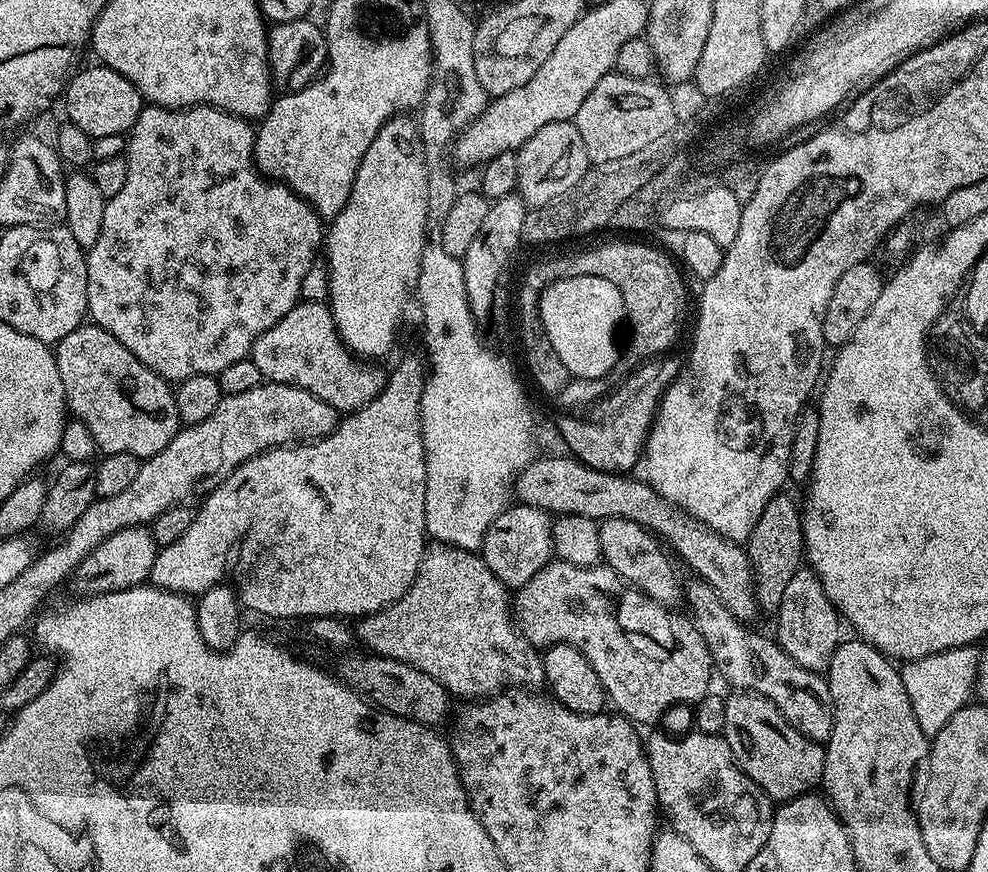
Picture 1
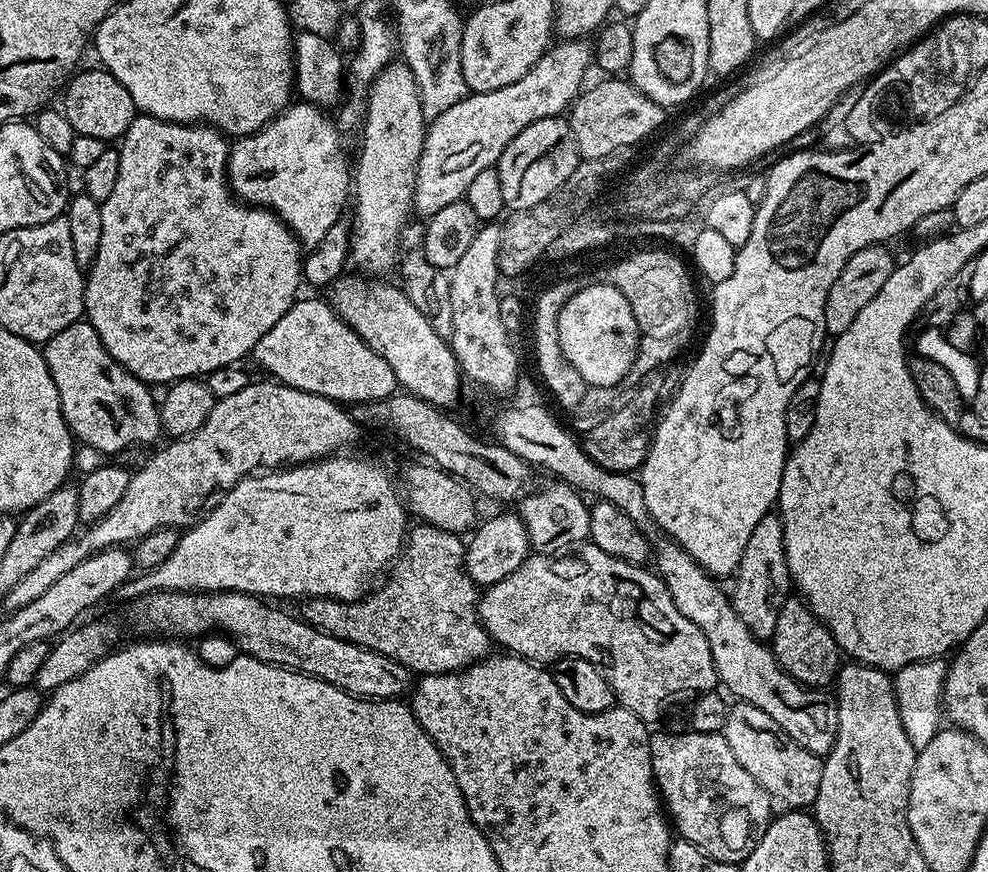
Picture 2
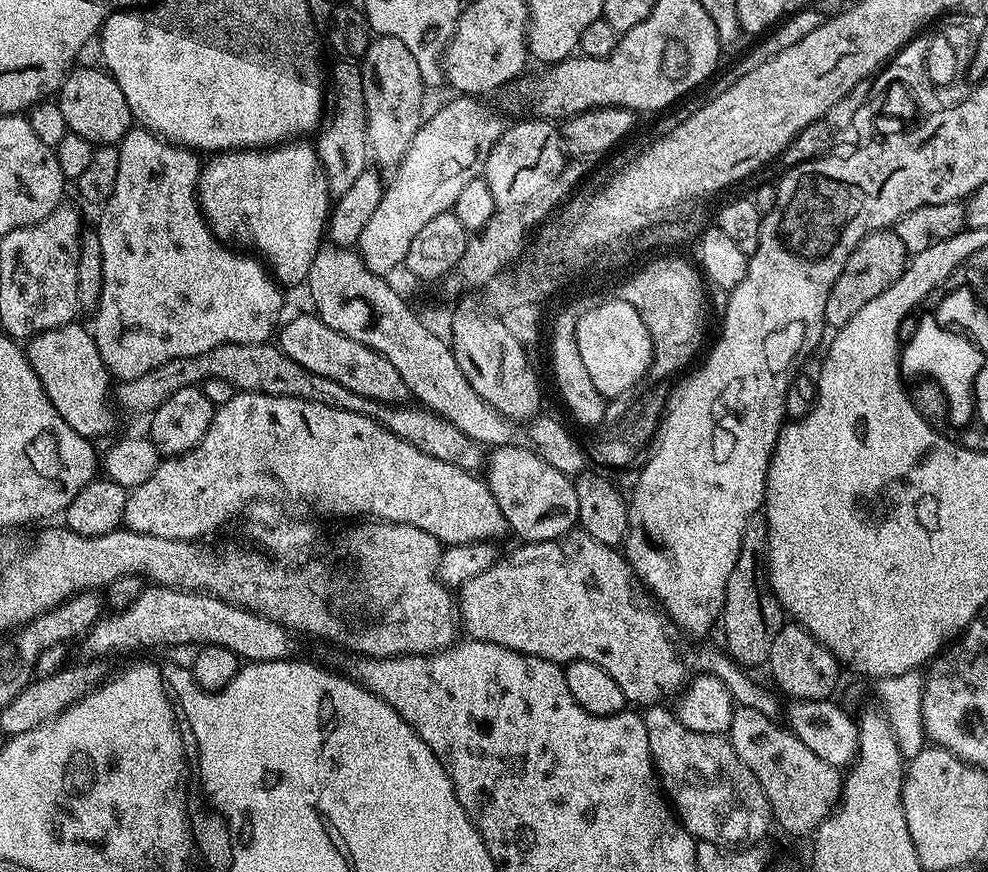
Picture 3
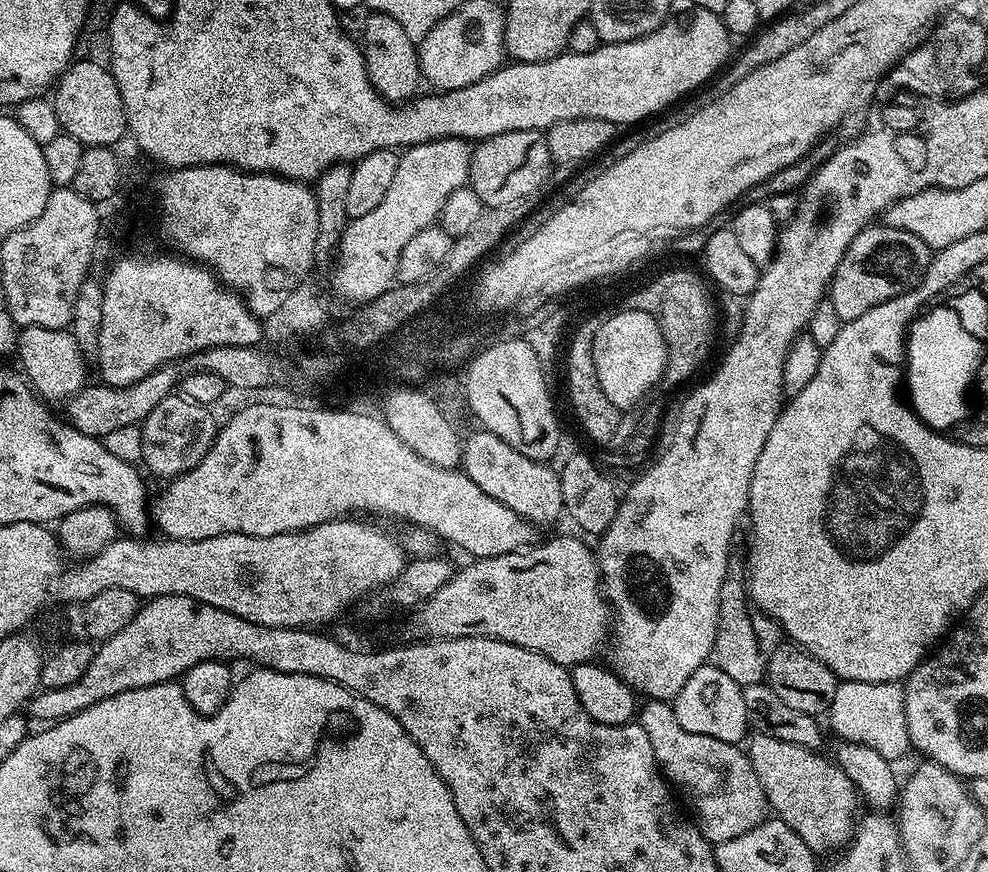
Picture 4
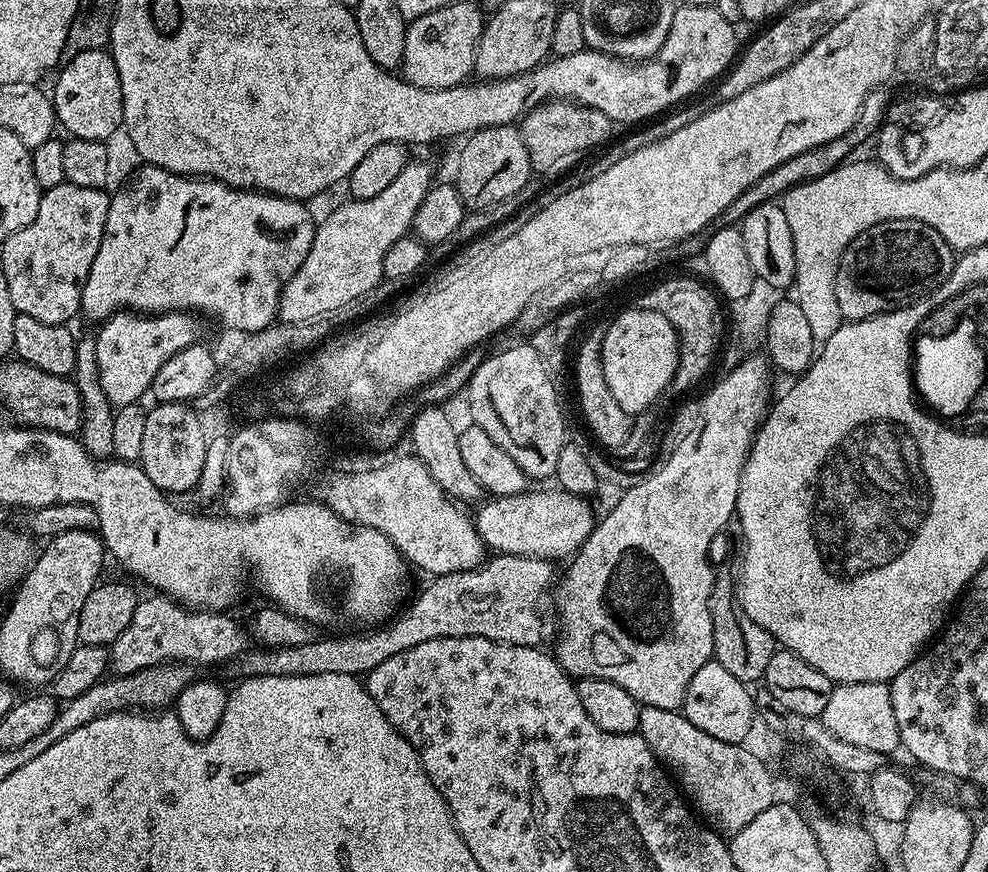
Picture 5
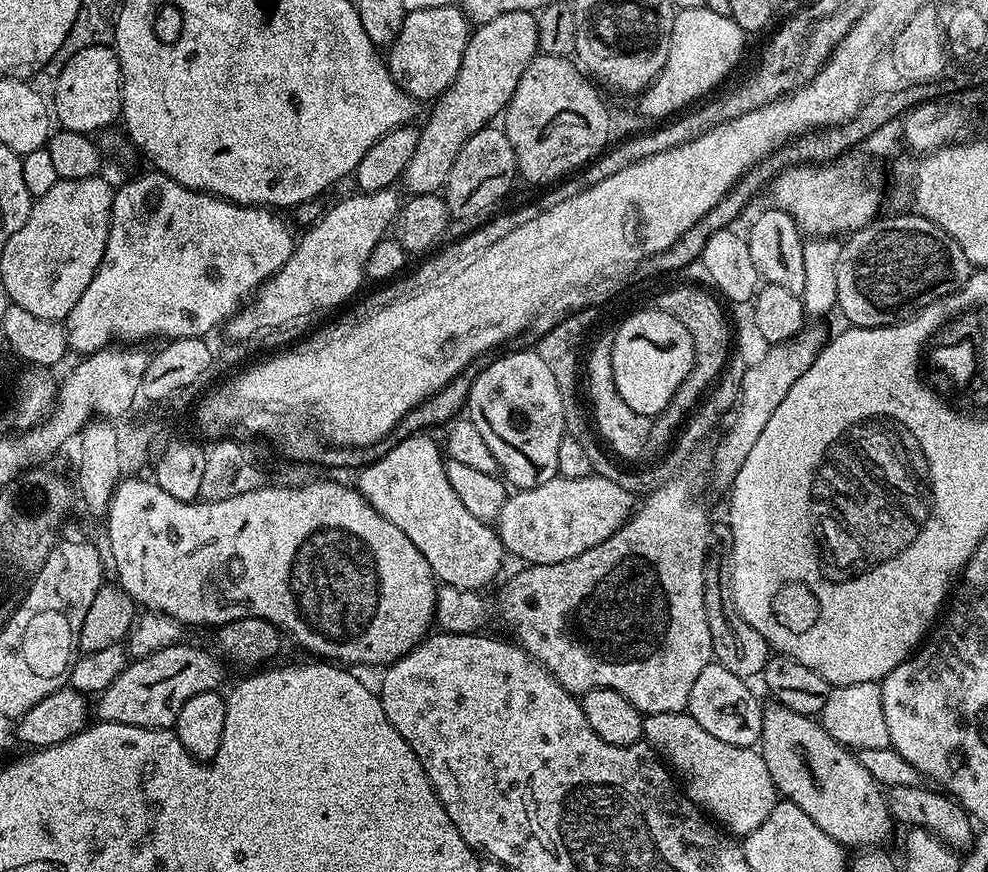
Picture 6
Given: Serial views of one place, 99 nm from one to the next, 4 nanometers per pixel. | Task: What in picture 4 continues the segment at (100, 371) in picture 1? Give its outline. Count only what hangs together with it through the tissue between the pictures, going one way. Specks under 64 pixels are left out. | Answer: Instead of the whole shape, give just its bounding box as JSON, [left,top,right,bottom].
[15,326,86,401]

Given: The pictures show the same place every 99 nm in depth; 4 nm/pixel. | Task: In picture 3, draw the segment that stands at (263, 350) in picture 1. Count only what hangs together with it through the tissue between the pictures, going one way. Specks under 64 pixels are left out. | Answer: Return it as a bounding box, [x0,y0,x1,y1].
[278,314,410,404]

